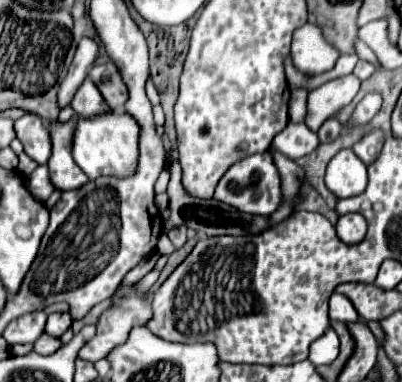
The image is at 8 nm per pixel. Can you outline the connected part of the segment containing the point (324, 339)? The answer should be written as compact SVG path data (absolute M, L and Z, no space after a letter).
M328 329L318 341L314 341L314 345L310 345L310 353L308 353L308 359L314 363L314 365L328 365L336 359L338 355L338 337L332 329Z

